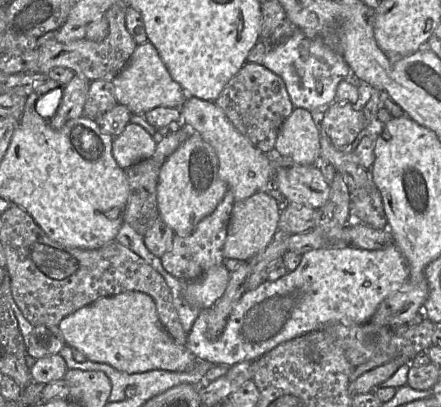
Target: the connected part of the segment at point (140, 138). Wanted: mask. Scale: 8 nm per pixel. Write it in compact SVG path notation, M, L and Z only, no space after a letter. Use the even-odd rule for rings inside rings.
M129 123L120 135L114 137L112 154L118 166L125 170L151 158L156 150L156 144L144 128Z

